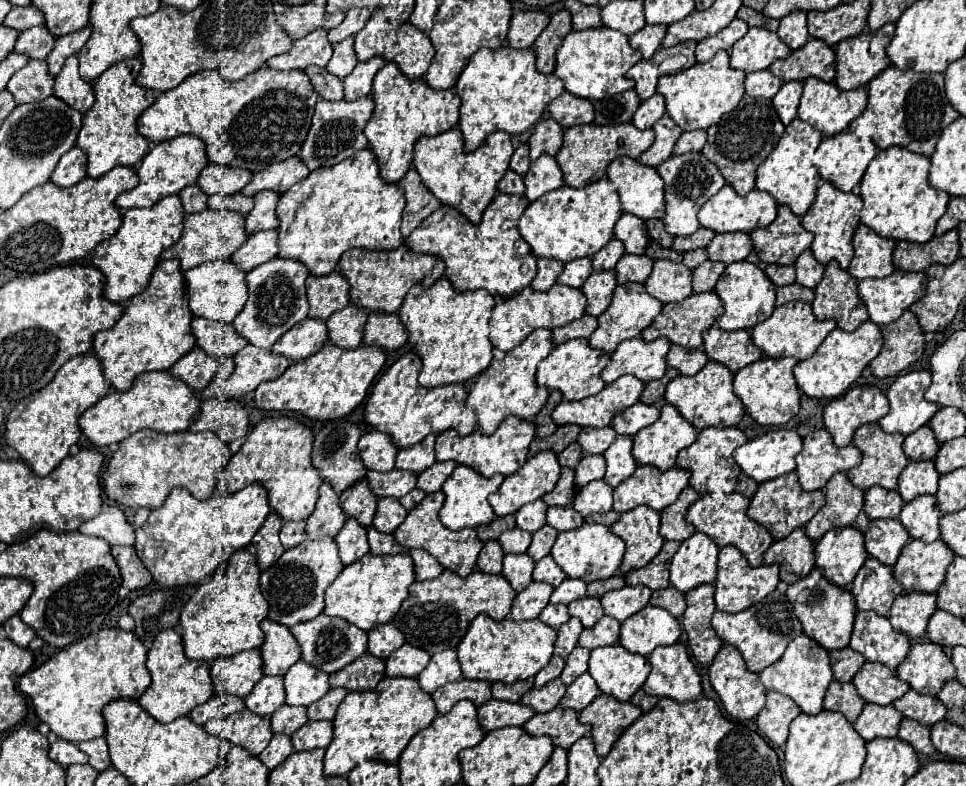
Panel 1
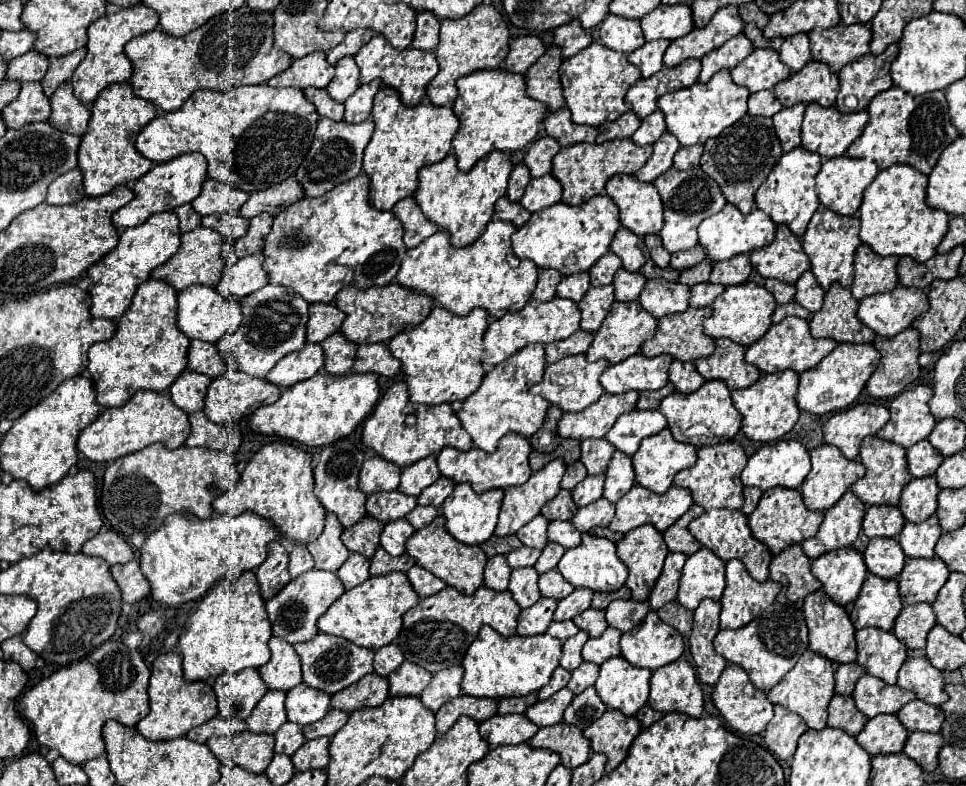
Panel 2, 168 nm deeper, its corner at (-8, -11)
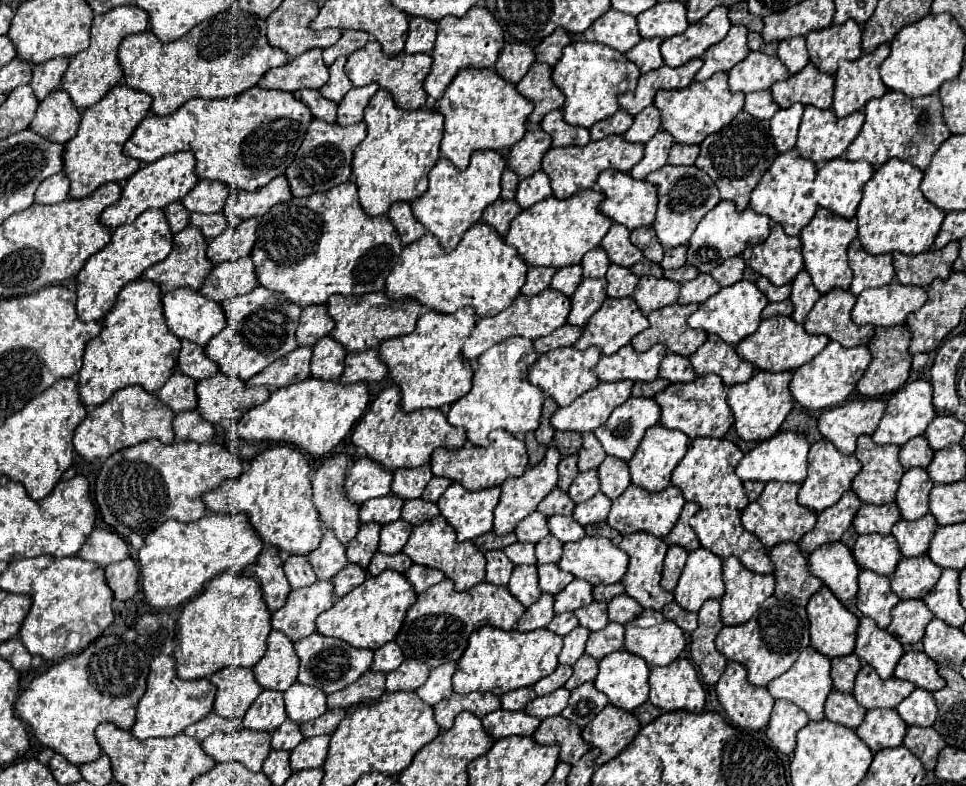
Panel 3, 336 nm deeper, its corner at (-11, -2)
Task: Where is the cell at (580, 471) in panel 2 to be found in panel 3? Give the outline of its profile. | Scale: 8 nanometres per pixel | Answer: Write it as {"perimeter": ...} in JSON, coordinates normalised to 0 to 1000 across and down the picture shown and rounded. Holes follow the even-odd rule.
{"perimeter":[[[596,579],[584,581],[584,584],[580,587],[580,592],[578,592],[578,604],[580,604],[578,620],[580,620],[582,625],[588,625],[588,620],[592,617],[592,612],[594,612],[594,607],[596,607],[598,602],[600,602],[600,599],[598,599],[598,581],[596,581]]]}

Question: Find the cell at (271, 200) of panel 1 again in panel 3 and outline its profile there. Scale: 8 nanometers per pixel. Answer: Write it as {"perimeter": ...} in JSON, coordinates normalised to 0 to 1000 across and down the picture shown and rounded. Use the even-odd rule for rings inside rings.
{"perimeter":[[[255,279],[244,290],[236,288],[228,302],[222,302],[215,312],[215,330],[219,335],[242,332],[259,324],[265,307],[267,279]]]}

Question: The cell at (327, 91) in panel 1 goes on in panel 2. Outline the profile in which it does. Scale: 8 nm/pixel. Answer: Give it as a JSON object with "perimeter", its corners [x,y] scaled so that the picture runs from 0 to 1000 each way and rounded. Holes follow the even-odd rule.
{"perimeter":[[[318,112],[318,115],[314,115],[314,120],[316,120],[316,125],[326,135],[326,140],[328,140],[330,148],[343,150],[343,153],[347,153],[347,155],[355,153],[355,132],[345,130],[343,122],[339,120],[339,115]]]}

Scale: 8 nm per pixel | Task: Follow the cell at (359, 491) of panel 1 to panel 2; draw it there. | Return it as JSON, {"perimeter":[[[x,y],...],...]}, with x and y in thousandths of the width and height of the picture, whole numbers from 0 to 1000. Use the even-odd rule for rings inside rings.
{"perimeter":[[[378,656],[367,669],[357,672],[353,679],[353,687],[361,697],[361,702],[370,702],[370,705],[376,705],[378,710],[386,710],[388,697],[392,695],[394,674],[396,674],[396,667],[392,662]]]}

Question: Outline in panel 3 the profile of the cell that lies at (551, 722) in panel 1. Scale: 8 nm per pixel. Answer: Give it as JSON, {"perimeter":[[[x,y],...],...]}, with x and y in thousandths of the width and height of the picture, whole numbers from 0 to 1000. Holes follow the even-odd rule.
{"perimeter":[[[576,910],[576,912],[567,912],[559,920],[559,925],[555,927],[555,933],[551,935],[559,948],[580,948],[580,968],[584,971],[596,971],[605,958],[611,955],[611,948],[602,940],[602,927]]]}

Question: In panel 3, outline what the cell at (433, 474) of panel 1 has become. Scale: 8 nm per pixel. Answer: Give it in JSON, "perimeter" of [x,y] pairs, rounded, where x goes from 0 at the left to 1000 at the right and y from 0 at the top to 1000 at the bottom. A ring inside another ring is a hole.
{"perimeter":[[[447,607],[447,612],[441,617],[441,622],[439,622],[439,627],[437,627],[437,635],[451,640],[451,637],[455,635],[455,630],[464,622],[466,615],[468,615],[468,612],[462,609],[462,607]]]}

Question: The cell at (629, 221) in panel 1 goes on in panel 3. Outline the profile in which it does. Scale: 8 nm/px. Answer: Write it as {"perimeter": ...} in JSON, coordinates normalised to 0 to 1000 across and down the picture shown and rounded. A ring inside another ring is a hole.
{"perimeter":[[[640,284],[631,289],[627,302],[623,304],[623,314],[627,317],[631,332],[644,340],[654,340],[656,335],[667,330],[665,319],[652,309],[652,291]]]}

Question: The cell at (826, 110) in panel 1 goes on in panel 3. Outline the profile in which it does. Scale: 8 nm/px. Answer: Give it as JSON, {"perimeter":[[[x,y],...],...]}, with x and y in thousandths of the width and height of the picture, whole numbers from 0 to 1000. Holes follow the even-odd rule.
{"perimeter":[[[839,134],[839,136],[832,139],[824,192],[830,200],[841,202],[843,207],[849,207],[851,202],[870,200],[876,192],[876,187],[886,177],[892,159],[894,159],[894,144],[892,141],[884,141],[878,149],[867,149],[867,146],[861,144],[861,139],[847,139],[847,136]]]}

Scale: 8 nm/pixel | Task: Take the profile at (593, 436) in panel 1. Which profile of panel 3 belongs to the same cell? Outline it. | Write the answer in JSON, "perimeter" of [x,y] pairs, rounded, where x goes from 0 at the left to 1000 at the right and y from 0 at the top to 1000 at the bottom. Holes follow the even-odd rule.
{"perimeter":[[[605,551],[602,559],[605,559],[605,564],[602,564],[602,571],[598,576],[598,594],[600,594],[600,599],[619,597],[619,592],[627,581],[625,569],[619,564],[619,559],[615,556],[615,551]]]}

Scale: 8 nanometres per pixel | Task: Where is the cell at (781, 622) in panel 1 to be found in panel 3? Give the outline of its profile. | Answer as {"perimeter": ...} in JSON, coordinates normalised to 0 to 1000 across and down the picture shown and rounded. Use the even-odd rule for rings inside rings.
{"perimeter":[[[795,760],[785,780],[762,798],[747,798],[741,808],[741,826],[756,841],[764,841],[774,851],[774,866],[793,874],[795,866],[814,856],[826,833],[839,821],[839,793],[834,775],[805,760]]]}

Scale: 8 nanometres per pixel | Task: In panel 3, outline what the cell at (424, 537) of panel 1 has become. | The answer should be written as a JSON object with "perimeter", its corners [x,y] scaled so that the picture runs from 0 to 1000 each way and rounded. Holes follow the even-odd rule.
{"perimeter":[[[455,655],[433,668],[433,670],[429,670],[427,681],[424,681],[424,686],[422,686],[422,691],[418,693],[416,701],[433,719],[455,724],[462,734],[466,734],[472,742],[474,752],[484,752],[487,747],[501,739],[501,726],[503,726],[501,724],[503,721],[501,704],[489,688],[474,691],[470,670],[466,665],[462,665],[462,660],[455,658]]]}

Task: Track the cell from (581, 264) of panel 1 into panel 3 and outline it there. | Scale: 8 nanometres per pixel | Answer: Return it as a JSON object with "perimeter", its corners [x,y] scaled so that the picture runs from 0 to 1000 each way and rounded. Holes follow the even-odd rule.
{"perimeter":[[[590,337],[590,340],[582,340],[582,342],[576,345],[569,365],[576,368],[576,370],[582,370],[584,375],[592,375],[600,358],[602,358],[602,340]]]}

